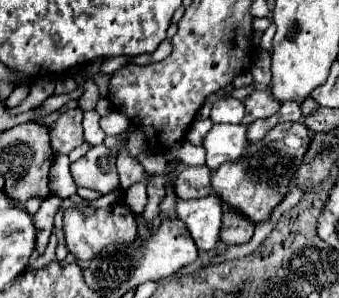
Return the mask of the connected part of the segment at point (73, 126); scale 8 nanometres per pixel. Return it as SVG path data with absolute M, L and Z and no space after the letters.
M70 107L56 121L50 123L50 139L56 155L68 155L72 149L84 143L82 133L82 111Z

